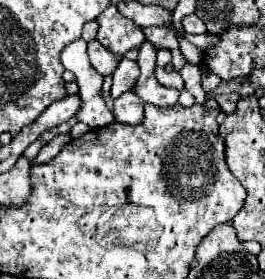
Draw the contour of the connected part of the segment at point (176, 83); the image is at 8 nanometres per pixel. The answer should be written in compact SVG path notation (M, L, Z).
M158 49L156 69L154 69L154 75L156 75L158 83L160 83L160 85L164 85L164 87L172 87L172 89L178 89L178 91L182 91L182 89L184 89L184 81L182 81L182 77L180 77L180 73L166 71L166 69L162 67L162 61L160 61L160 57L162 57L162 49Z

